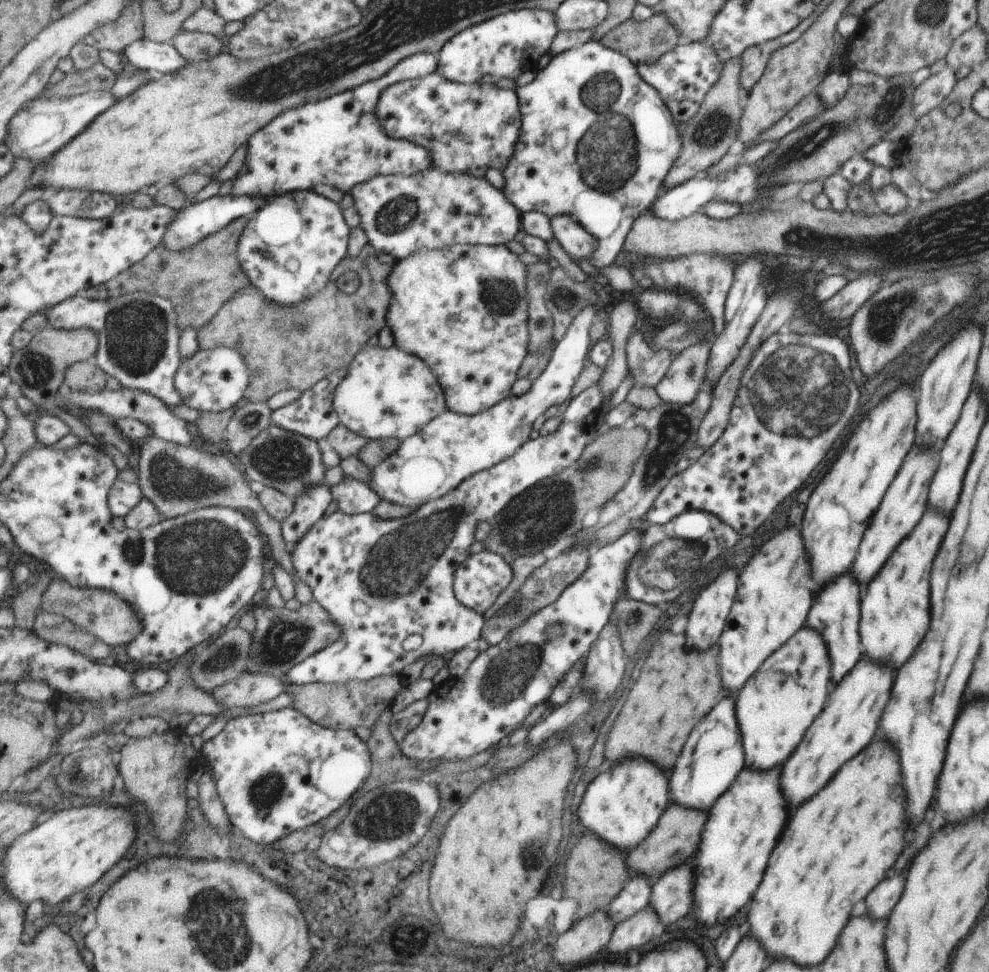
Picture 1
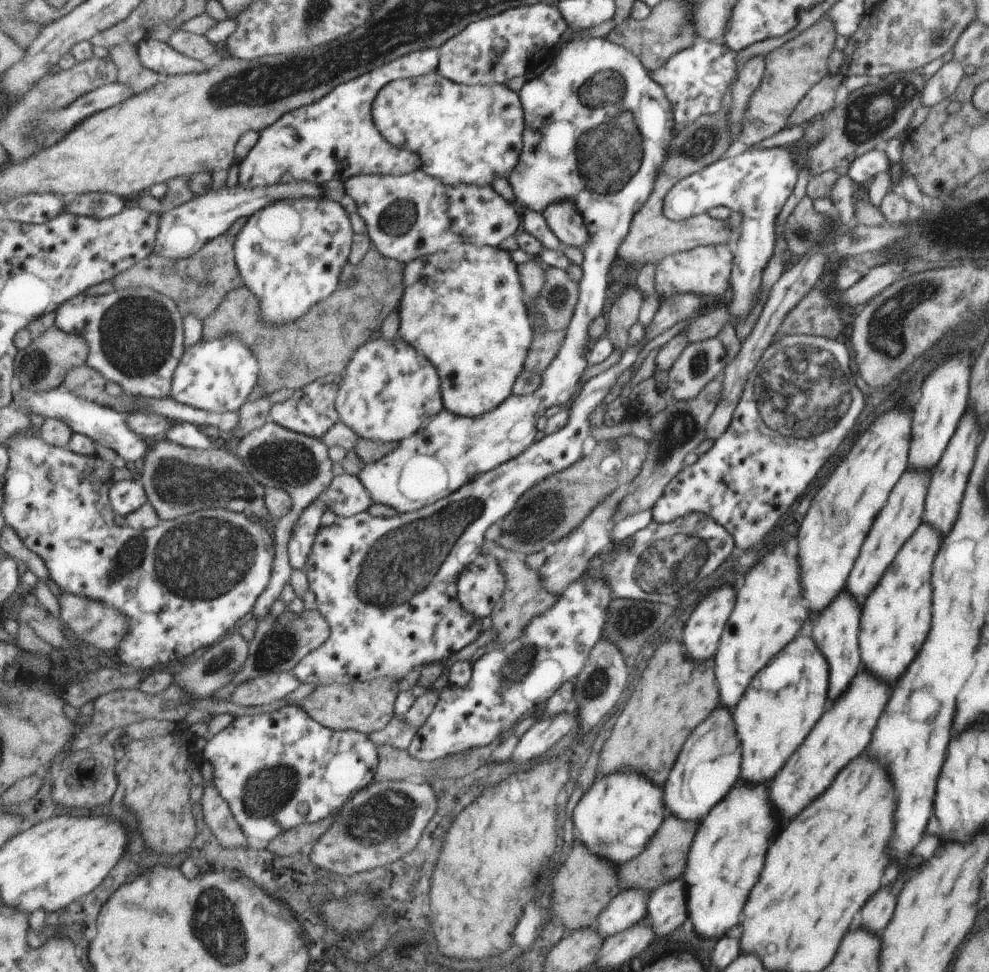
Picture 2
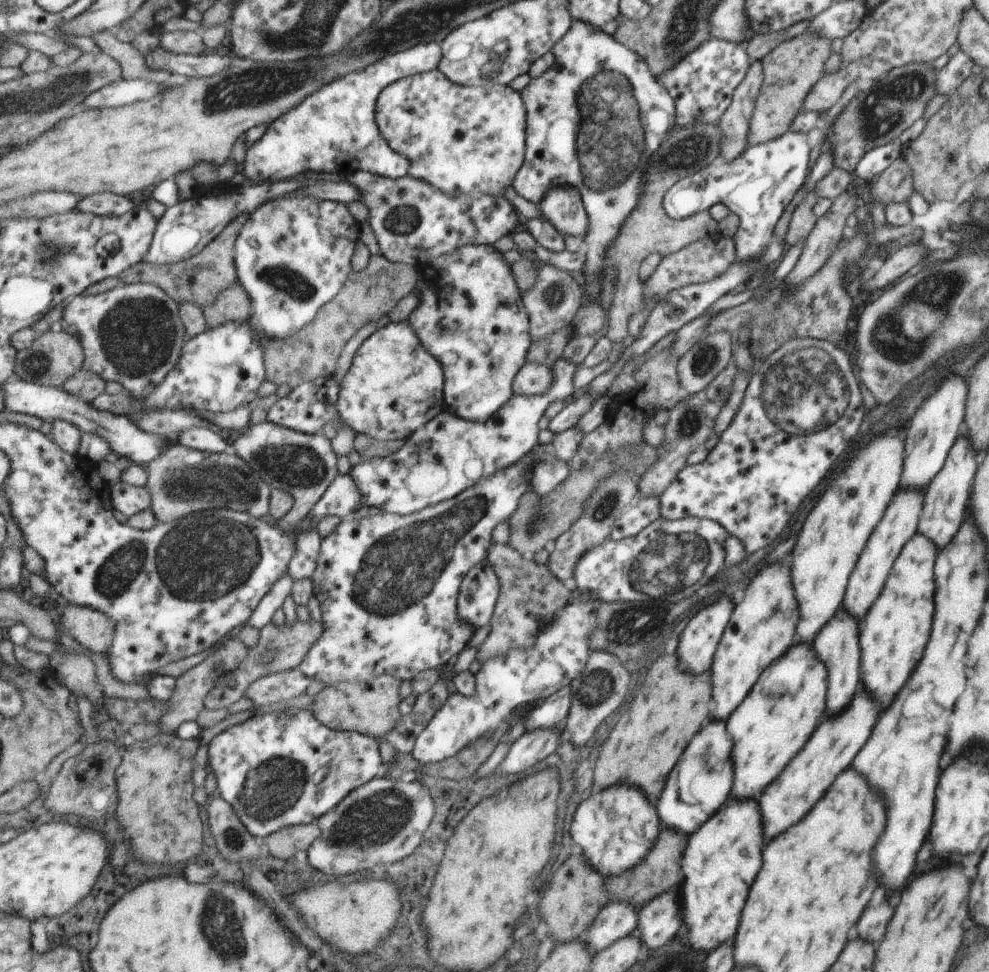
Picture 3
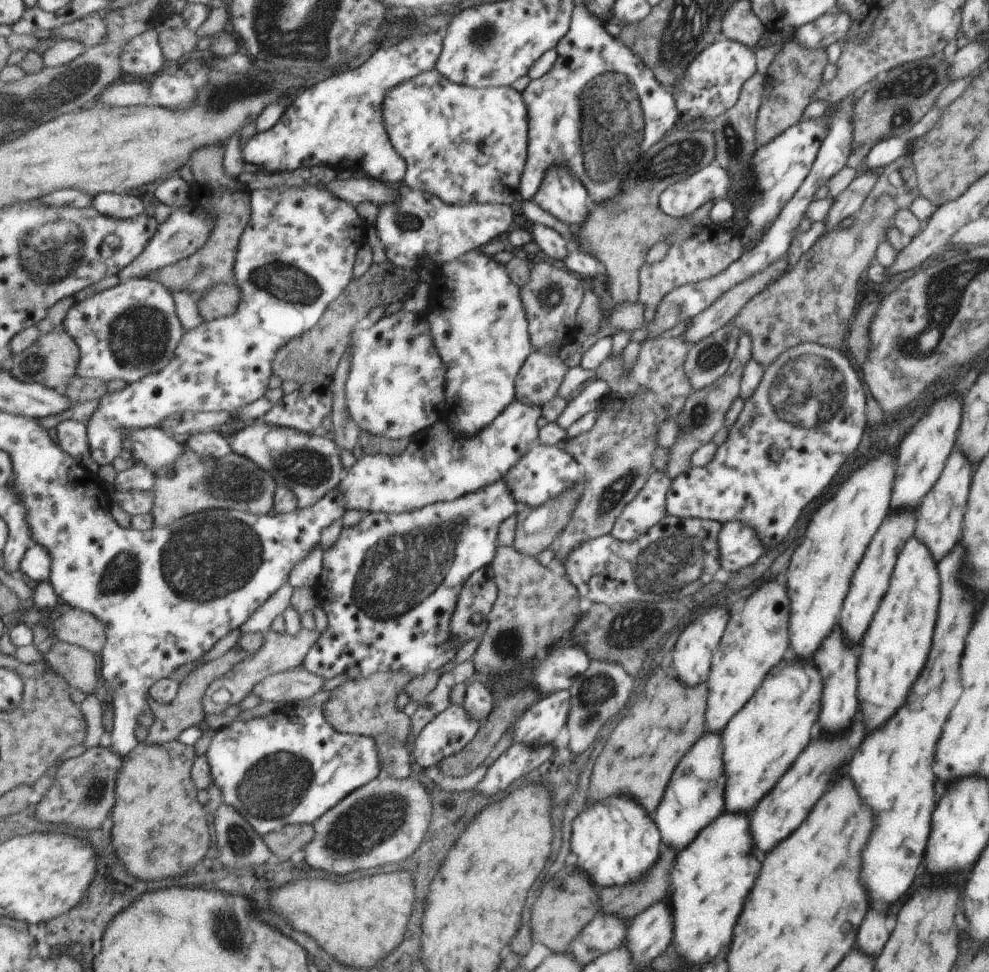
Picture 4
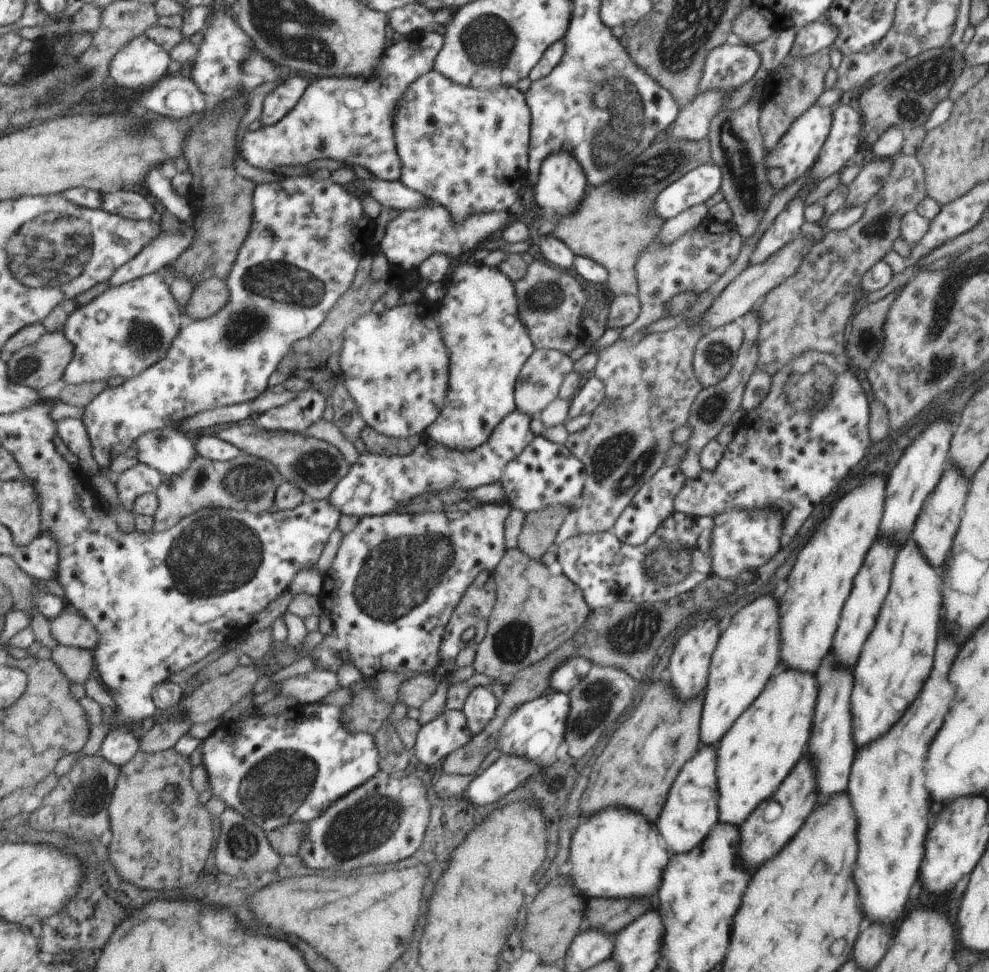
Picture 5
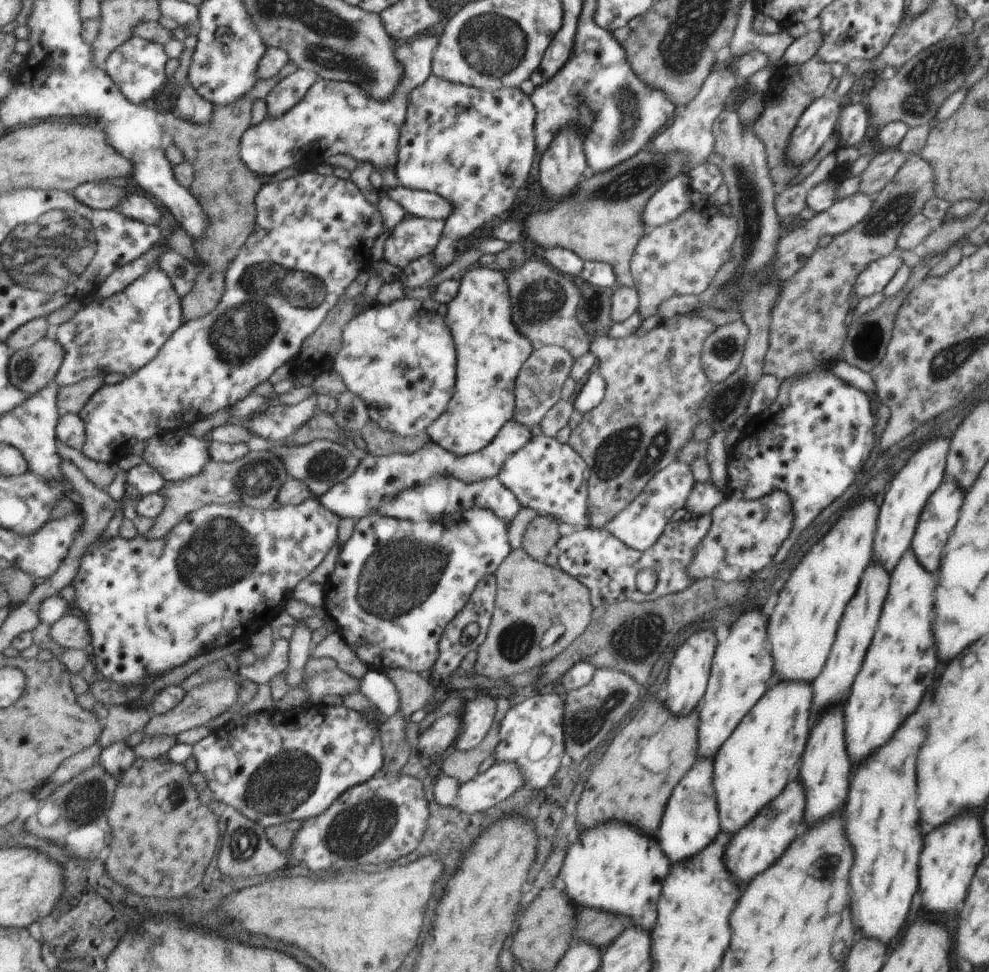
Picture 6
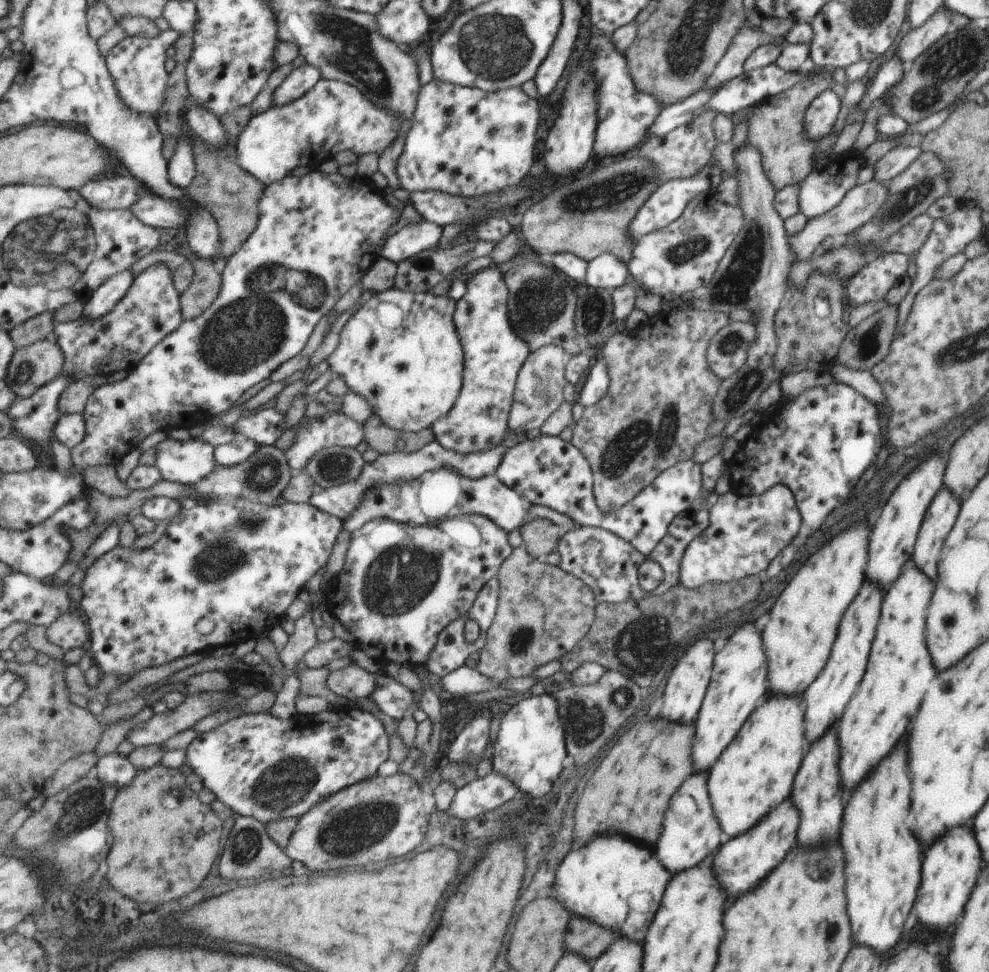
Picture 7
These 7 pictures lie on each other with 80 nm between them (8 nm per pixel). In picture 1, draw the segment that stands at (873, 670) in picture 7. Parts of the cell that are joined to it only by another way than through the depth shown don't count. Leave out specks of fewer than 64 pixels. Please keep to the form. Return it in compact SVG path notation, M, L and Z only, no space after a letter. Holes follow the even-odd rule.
M925 508L917 526L897 544L877 578L867 584L859 604L859 638L865 656L901 666L921 642L929 626L929 570L945 530L947 518L935 508Z

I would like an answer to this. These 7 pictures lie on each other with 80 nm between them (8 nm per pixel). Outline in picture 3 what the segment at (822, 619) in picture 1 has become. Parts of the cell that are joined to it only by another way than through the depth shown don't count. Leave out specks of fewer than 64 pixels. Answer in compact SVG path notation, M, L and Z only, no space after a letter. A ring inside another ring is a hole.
M837 612L829 624L813 638L813 648L817 648L817 656L829 664L829 712L839 712L841 706L847 706L849 696L853 696L859 686L859 648L857 648L857 620L847 612Z

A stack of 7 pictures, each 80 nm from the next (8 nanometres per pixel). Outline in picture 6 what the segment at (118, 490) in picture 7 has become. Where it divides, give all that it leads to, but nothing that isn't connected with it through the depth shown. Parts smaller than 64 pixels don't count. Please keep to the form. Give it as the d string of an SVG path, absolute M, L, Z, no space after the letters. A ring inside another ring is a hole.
M58 441L57 446L62 458L65 461L74 462L96 487L107 490L109 484L115 480L115 476L120 472L117 463L109 464L91 460L79 449L73 448L61 441Z

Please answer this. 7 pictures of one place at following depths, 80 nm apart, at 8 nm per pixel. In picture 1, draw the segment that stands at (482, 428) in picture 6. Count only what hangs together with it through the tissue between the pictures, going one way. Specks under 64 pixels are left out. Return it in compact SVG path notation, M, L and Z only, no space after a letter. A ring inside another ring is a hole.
M453 245L440 249L424 248L412 252L407 258L397 260L388 278L388 285L392 290L392 301L386 314L386 321L391 330L394 342L405 352L418 356L424 360L436 373L444 391L448 408L461 414L474 415L495 407L507 395L511 394L512 384L517 379L516 372L523 358L527 354L527 292L525 292L525 266L521 260L509 252L505 245Z

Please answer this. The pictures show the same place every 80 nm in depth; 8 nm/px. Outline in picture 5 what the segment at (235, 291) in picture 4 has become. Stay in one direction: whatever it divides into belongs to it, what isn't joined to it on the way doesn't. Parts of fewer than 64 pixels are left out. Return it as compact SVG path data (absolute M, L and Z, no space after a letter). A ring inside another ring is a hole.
M209 278L196 286L187 312L184 314L190 320L200 320L215 316L229 302L229 288L226 278Z

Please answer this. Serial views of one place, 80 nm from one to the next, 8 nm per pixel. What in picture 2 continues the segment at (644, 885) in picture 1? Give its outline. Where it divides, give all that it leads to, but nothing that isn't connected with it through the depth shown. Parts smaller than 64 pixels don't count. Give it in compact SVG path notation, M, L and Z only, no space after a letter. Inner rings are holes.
M640 888L622 889L596 918L595 930L605 940L646 916L647 892Z

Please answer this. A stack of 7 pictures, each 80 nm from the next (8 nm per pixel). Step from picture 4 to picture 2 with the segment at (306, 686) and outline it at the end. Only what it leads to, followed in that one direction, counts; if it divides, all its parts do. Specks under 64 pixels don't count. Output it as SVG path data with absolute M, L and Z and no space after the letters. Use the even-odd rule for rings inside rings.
M294 672L271 673L237 684L228 700L243 706L261 706L273 700L283 700L299 686L301 681Z

